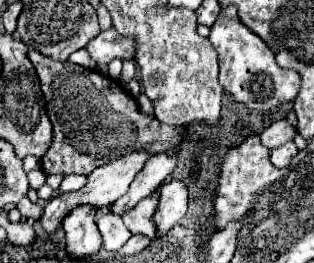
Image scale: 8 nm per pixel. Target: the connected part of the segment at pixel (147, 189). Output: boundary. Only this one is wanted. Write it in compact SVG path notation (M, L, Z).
M176 151L174 155L168 155L168 153L156 153L152 155L144 169L136 175L136 179L132 181L128 193L124 197L120 197L114 205L112 205L112 213L116 215L122 215L124 211L132 209L140 199L148 197L174 169L176 169L176 163L178 163L178 155L180 151Z

